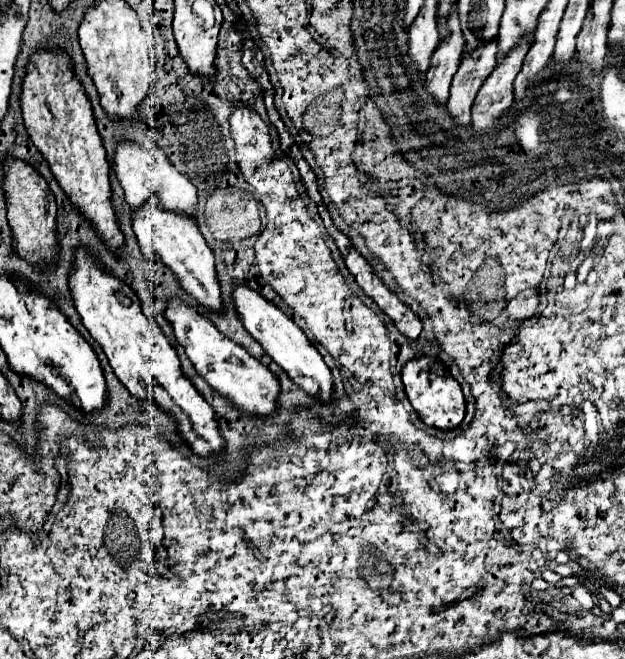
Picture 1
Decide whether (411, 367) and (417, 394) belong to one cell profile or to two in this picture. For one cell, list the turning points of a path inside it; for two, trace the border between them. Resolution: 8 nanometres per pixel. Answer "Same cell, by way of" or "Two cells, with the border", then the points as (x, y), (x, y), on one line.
Same cell, by way of (415, 382)

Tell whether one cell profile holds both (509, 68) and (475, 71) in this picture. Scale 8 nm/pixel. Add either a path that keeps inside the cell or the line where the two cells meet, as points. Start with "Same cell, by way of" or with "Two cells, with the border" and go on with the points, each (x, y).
Two cells, with the border (471, 124), (471, 110), (476, 95), (482, 88), (484, 81), (496, 68), (497, 62)

